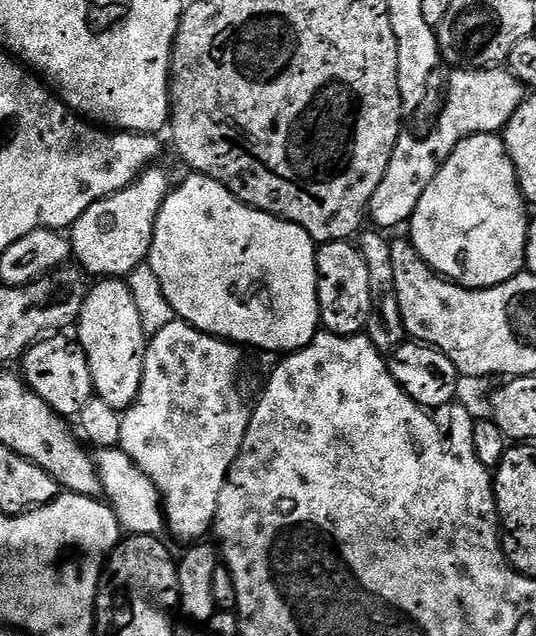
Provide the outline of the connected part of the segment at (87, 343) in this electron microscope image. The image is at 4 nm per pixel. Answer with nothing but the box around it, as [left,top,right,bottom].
[74,279,148,413]

